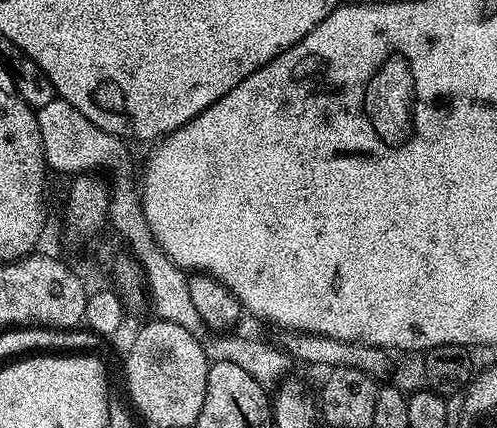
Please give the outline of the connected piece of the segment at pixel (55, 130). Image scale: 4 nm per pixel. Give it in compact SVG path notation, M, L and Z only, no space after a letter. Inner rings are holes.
M58 97L51 99L47 105L38 108L36 115L38 129L41 131L43 155L52 172L59 171L76 175L94 172L96 170L94 167L115 169L119 162L131 158L131 153L127 151L128 144L122 136L99 129L93 121L78 112L64 99Z

